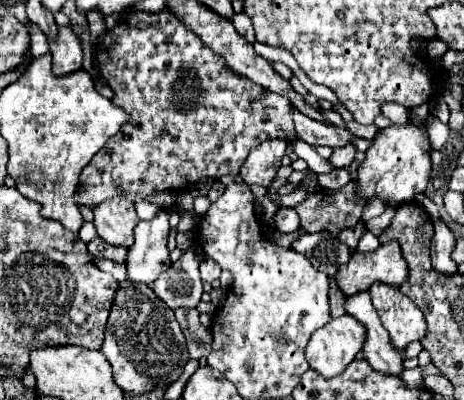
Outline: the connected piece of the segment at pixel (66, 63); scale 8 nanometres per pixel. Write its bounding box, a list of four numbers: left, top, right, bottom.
[51,26,81,76]

